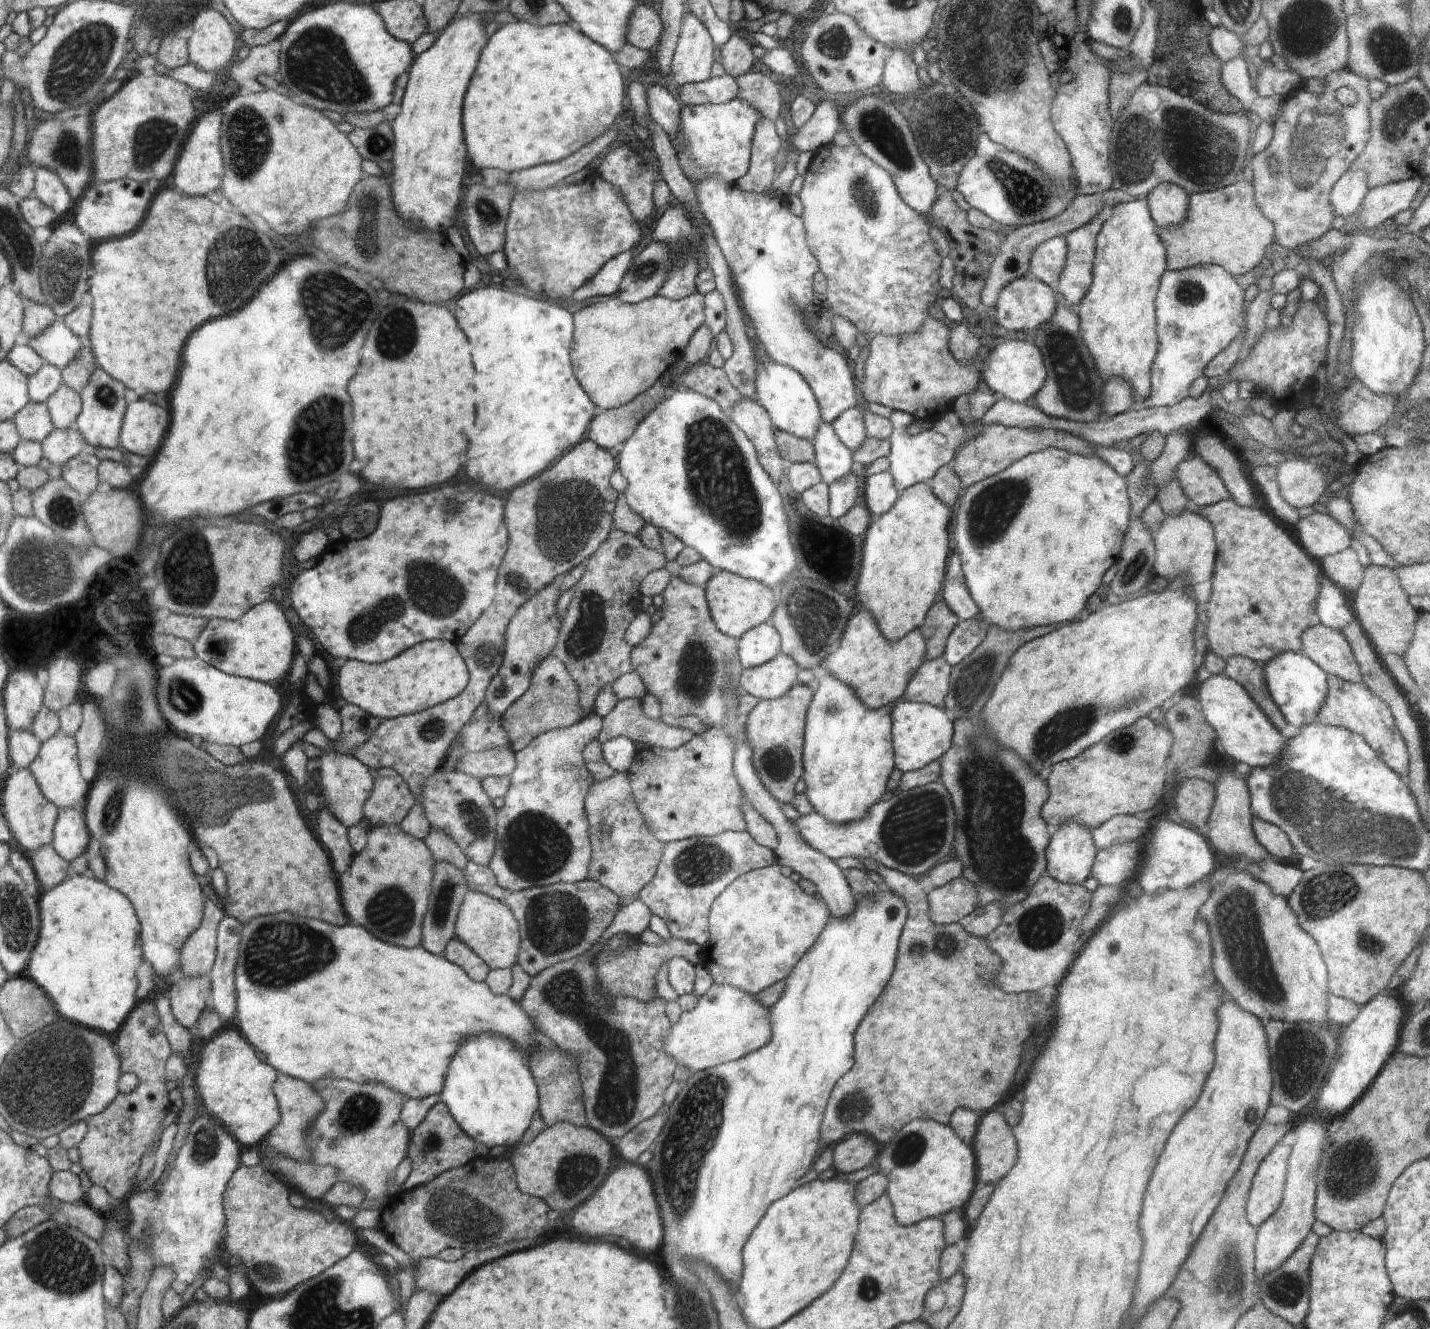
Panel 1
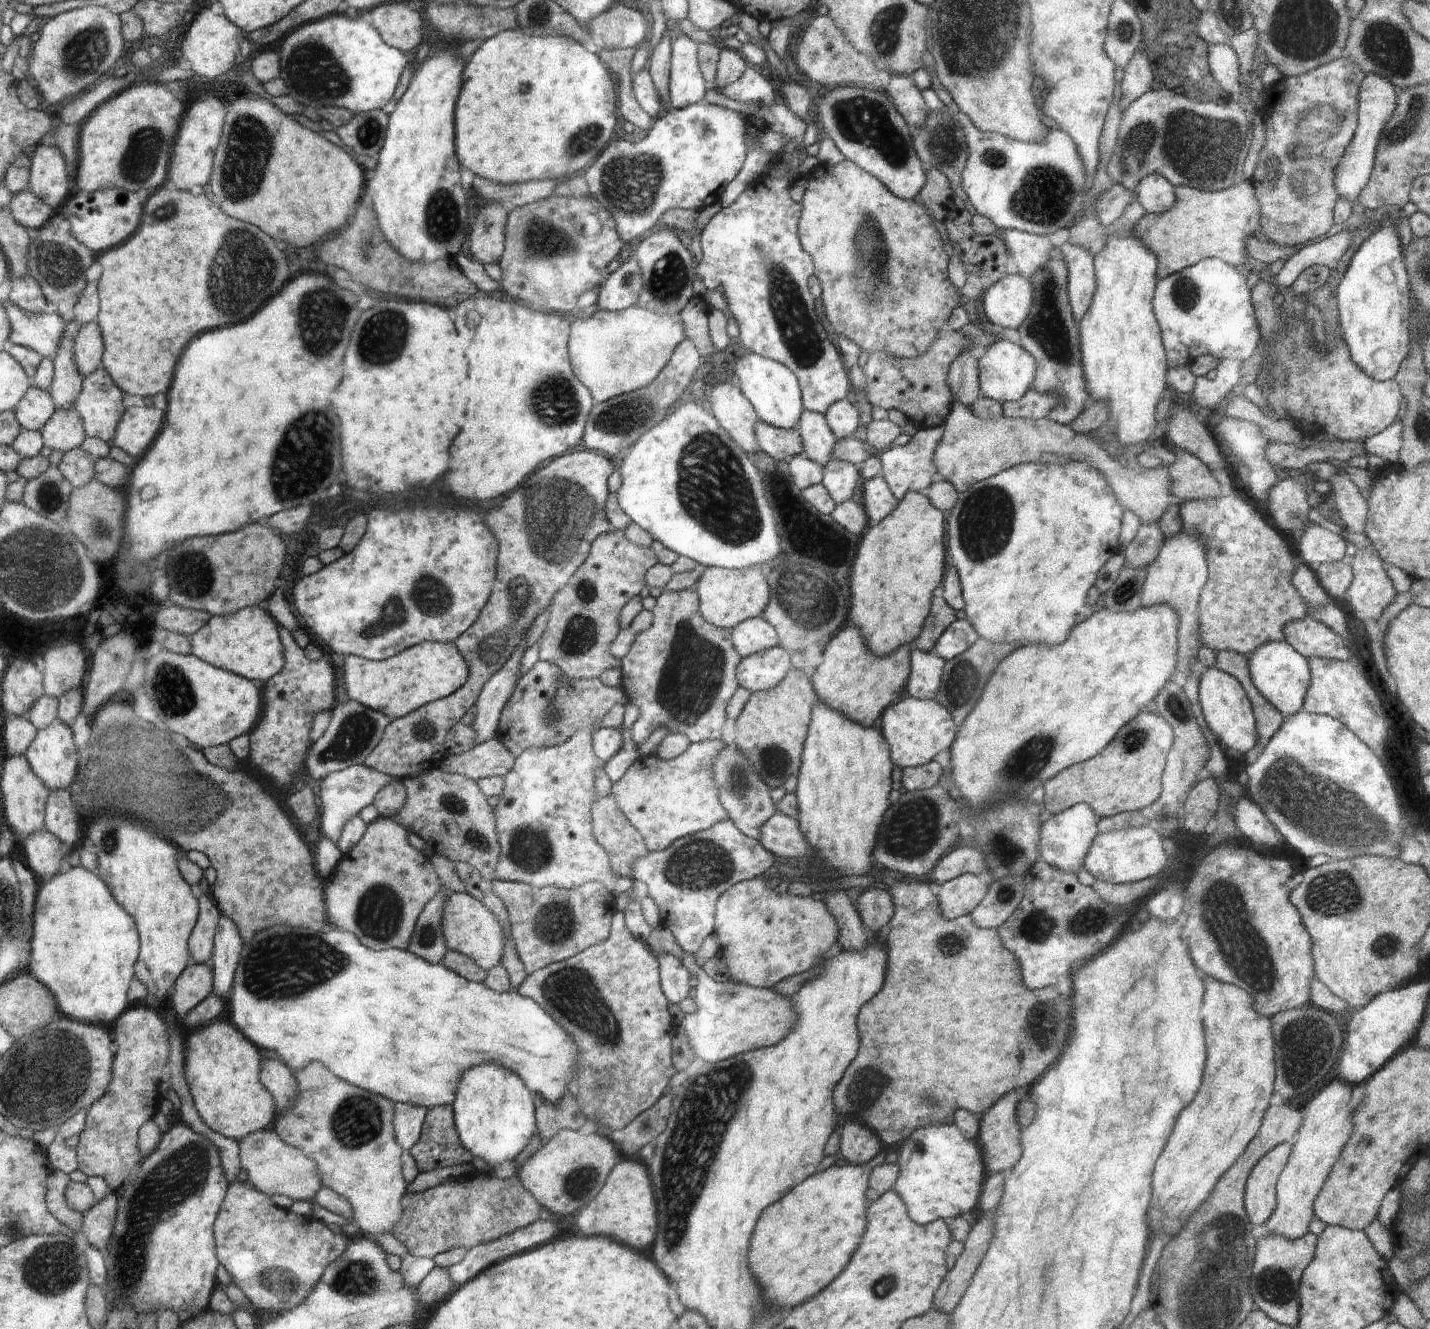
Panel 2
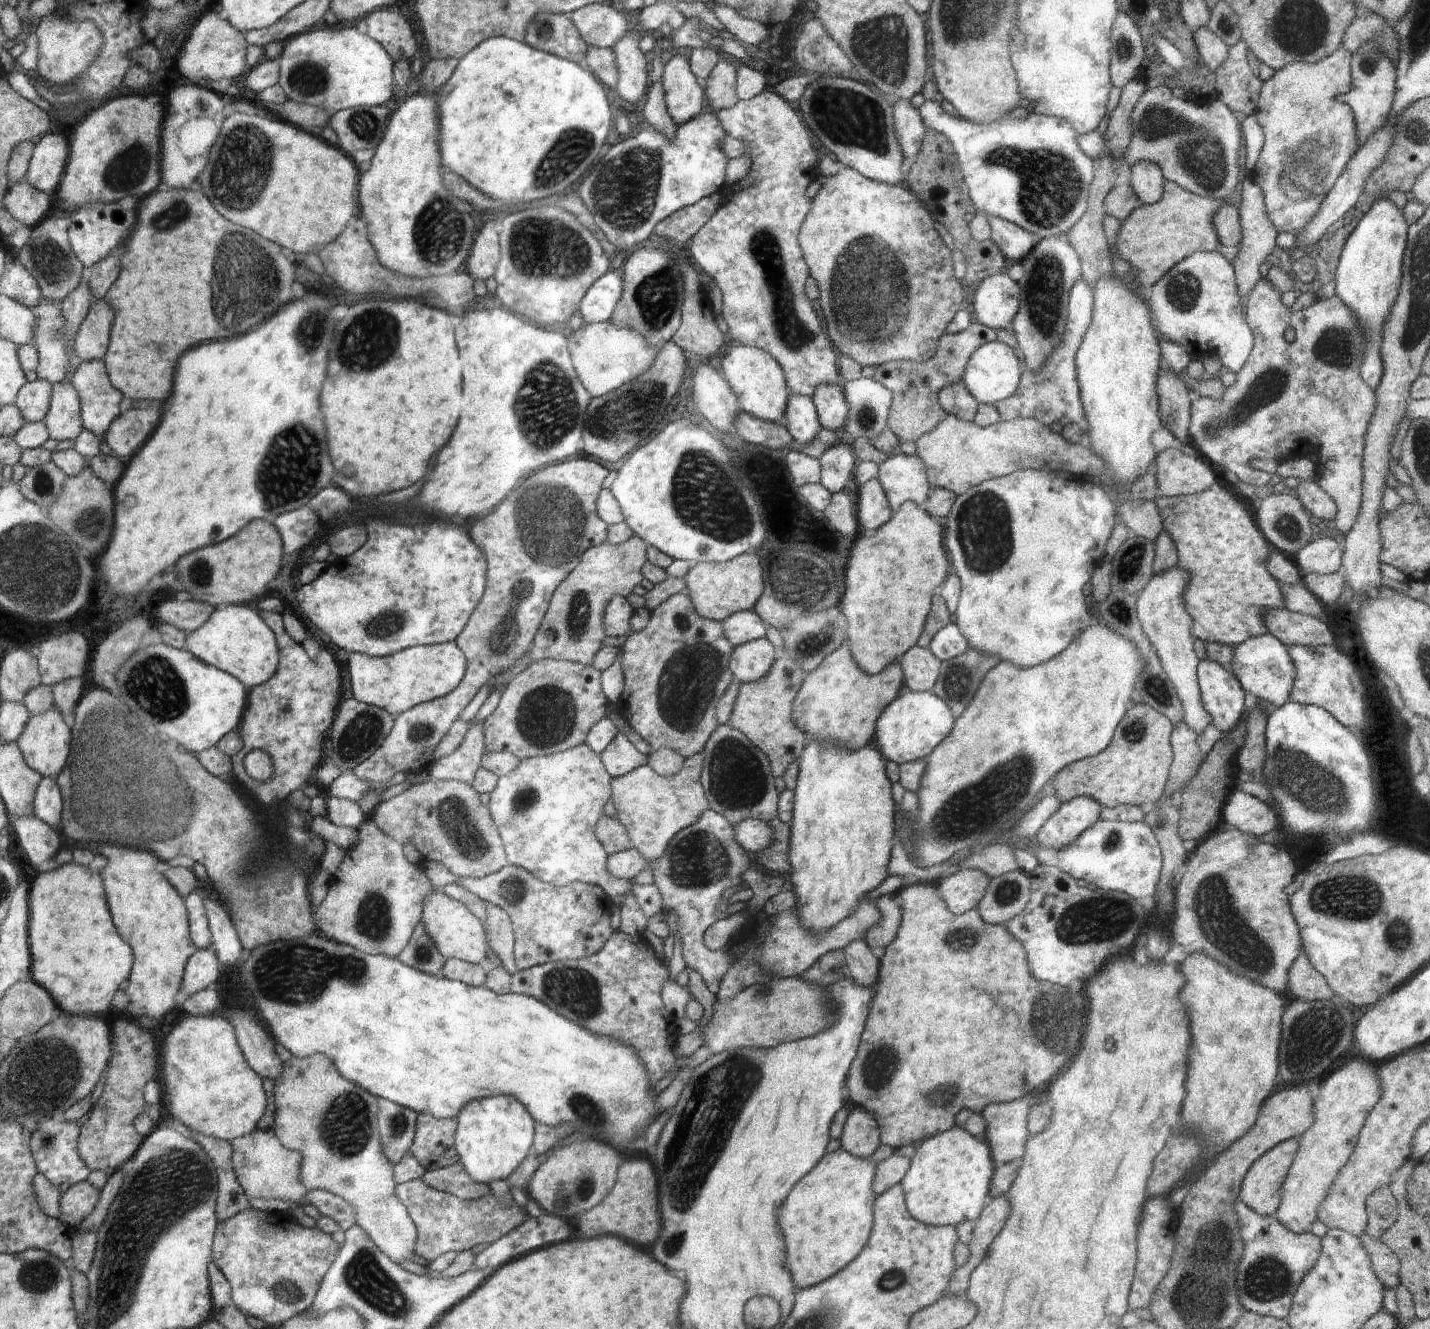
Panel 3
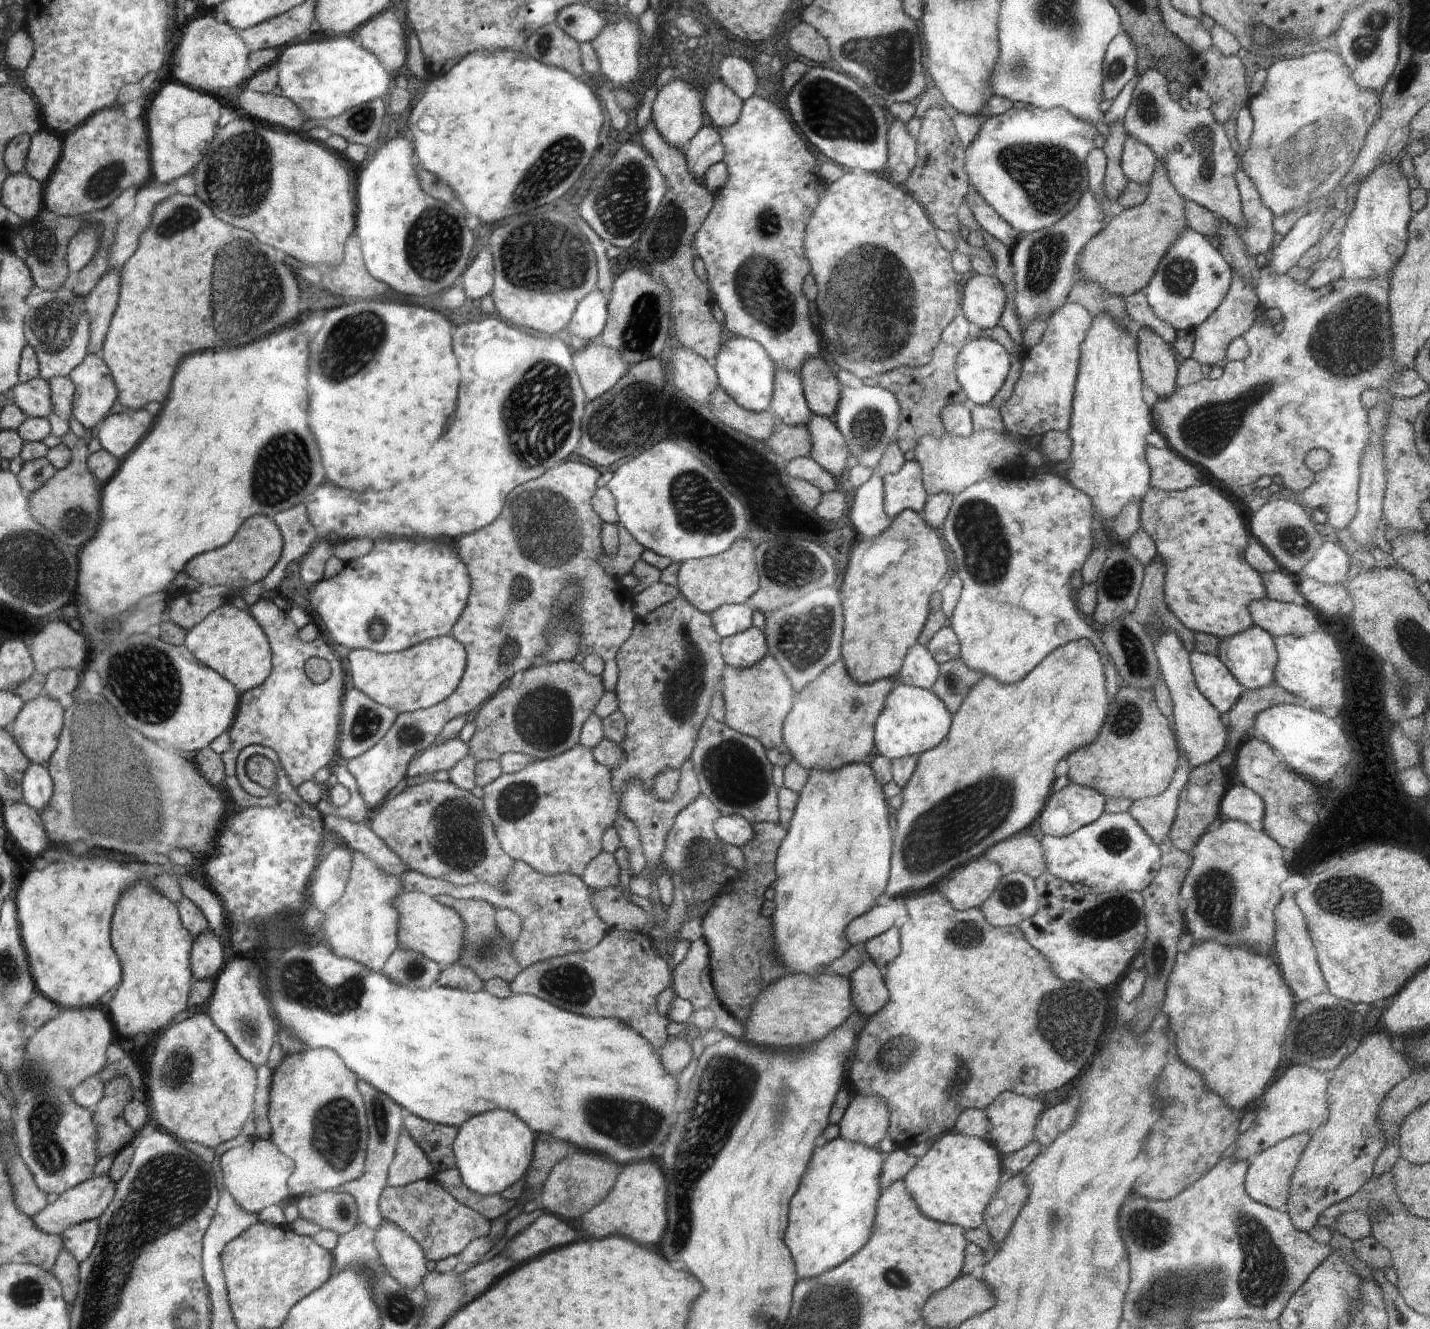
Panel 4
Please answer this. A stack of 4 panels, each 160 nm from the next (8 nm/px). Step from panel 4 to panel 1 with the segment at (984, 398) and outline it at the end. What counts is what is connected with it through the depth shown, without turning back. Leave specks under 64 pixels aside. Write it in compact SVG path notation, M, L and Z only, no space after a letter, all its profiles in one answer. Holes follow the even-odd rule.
M1018 339L1007 340L997 345L989 354L988 359L980 364L980 370L984 382L992 392L1002 394L1006 399L1017 403L1026 403L1034 399L1047 375L1039 348L1033 342Z

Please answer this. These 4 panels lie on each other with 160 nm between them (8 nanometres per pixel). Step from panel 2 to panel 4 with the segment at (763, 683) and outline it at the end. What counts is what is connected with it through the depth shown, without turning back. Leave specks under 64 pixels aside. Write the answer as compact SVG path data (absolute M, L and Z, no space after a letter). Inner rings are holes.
M754 625L747 631L722 638L722 655L726 666L748 668L760 662L766 654L766 636Z

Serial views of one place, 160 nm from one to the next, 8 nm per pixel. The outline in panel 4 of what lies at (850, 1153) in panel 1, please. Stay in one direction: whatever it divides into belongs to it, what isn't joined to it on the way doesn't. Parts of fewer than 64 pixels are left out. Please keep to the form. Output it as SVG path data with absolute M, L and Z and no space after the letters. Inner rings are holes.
M853 1092L852 1100L839 1122L840 1136L876 1147L890 1130L889 1106L878 1095Z

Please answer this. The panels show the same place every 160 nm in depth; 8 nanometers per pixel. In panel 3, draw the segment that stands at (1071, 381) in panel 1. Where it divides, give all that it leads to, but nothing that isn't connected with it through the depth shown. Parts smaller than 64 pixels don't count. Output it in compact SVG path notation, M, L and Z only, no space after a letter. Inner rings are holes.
M1067 233L1039 238L1020 263L1024 274L1017 283L1022 289L1022 298L1019 312L1010 323L1010 330L1016 337L1016 351L1023 368L1035 373L1060 342L1068 317L1069 292L1081 279L1081 264Z

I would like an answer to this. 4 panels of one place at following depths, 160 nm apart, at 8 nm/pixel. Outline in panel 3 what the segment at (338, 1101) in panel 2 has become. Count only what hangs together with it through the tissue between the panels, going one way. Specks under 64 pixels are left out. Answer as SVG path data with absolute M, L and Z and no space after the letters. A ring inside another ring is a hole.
M315 1054L309 1057L291 1058L284 1062L283 1071L275 1078L273 1099L275 1106L275 1124L273 1131L276 1136L292 1151L303 1155L300 1177L308 1190L324 1189L343 1197L353 1204L356 1212L357 1225L368 1233L375 1244L392 1262L397 1265L416 1254L418 1228L410 1210L398 1199L393 1164L389 1162L379 1139L378 1102L376 1097L354 1082L340 1076L334 1062L329 1056Z

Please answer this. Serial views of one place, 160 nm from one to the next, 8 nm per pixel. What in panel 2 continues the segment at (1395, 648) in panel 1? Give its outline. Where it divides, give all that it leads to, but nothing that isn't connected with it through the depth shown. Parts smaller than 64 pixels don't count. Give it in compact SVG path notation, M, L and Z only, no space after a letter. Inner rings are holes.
M1374 547L1358 549L1350 558L1352 582L1347 590L1346 601L1362 622L1377 620L1384 608L1398 593L1382 566L1382 560Z

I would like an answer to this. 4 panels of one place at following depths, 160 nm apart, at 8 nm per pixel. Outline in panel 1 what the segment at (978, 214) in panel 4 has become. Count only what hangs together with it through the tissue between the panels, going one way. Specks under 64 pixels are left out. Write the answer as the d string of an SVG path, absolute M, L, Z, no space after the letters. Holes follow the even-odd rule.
M1058 235L1038 243L1029 258L1029 272L1033 278L1046 283L1056 292L1059 276L1067 257L1065 237Z

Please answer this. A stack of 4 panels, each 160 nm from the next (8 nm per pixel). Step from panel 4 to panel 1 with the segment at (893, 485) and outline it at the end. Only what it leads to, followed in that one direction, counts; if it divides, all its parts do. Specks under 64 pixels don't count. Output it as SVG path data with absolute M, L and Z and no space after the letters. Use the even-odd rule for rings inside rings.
M954 410L948 411L932 428L912 436L907 433L907 428L915 420L913 416L902 411L891 414L893 429L891 450L887 454L889 460L888 472L894 477L894 487L901 494L904 490L914 487L916 483L930 482L944 465L950 465L955 458L955 452L969 441L978 429L965 429L962 421Z

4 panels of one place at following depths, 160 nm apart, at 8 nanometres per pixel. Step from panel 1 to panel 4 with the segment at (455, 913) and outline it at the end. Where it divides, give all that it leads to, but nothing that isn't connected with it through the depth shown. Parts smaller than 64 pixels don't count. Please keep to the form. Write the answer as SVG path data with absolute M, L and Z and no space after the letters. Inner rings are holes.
M398 949L379 973L401 987L427 989L439 979L442 966L423 954Z

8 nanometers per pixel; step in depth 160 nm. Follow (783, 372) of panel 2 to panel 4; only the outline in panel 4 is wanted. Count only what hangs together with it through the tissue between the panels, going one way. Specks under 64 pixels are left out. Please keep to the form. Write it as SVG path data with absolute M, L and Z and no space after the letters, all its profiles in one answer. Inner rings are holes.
M730 335L716 355L713 367L718 377L718 386L722 387L741 407L757 413L770 408L778 370L774 361L768 356L767 349L758 341Z

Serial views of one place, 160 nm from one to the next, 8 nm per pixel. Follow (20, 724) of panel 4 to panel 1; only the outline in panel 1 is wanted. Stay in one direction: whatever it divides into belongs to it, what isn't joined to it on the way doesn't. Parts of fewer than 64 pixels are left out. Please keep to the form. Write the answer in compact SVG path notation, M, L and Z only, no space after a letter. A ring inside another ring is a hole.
M60 731L52 739L47 740L43 743L40 757L33 762L31 769L35 772L46 796L61 810L76 806L84 808L92 784L84 778L79 755L79 740L76 737Z

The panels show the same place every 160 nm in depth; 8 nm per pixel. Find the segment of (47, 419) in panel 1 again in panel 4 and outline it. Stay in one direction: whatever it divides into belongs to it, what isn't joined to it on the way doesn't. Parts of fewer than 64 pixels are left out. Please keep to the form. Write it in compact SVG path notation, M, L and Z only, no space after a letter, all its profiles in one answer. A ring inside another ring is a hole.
M40 376L14 388L13 401L30 417L50 417L55 412L51 382Z

